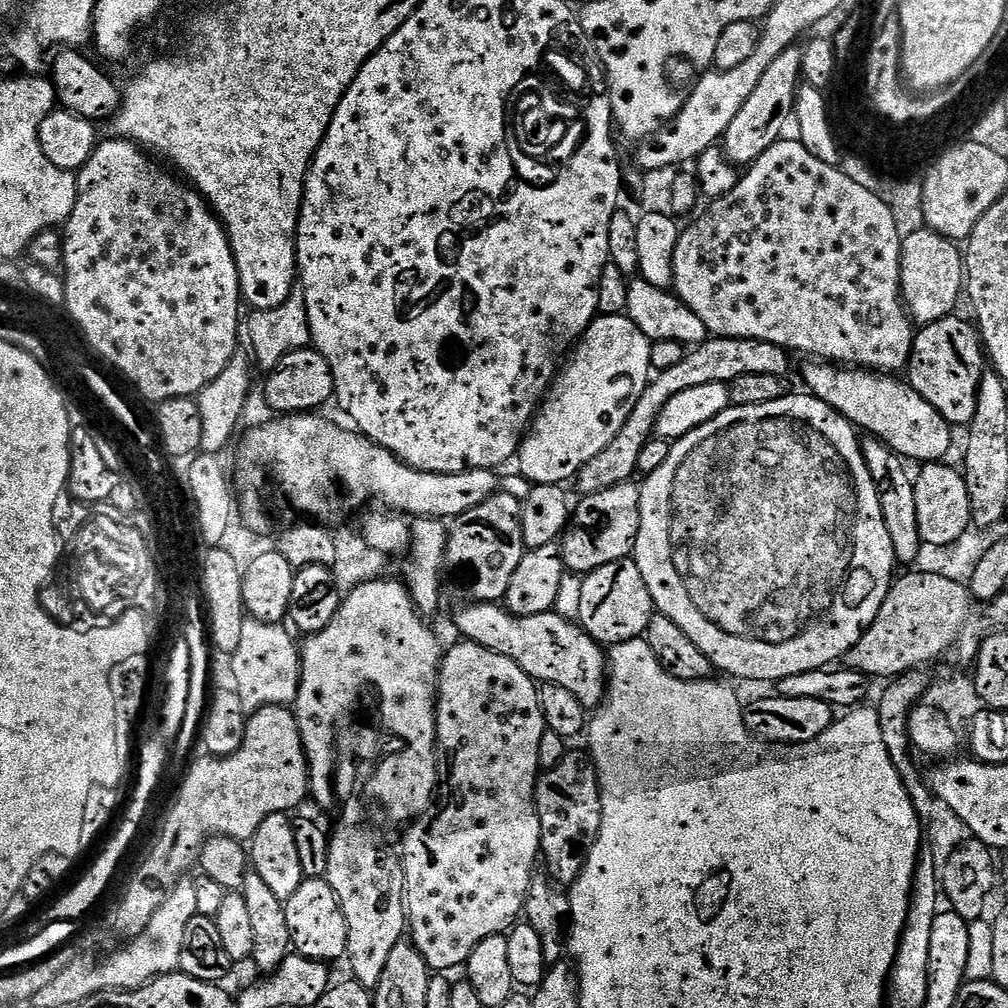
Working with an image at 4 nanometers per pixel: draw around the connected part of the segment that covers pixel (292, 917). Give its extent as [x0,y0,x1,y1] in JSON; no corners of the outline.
[284,878,348,962]

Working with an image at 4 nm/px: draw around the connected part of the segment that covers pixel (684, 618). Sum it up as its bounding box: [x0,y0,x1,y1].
[634,394,898,682]

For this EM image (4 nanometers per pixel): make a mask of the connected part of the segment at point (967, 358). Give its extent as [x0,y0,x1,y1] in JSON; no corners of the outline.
[906,314,986,426]

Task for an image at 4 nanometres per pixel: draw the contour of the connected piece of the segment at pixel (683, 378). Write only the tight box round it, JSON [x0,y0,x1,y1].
[578,336,789,493]

